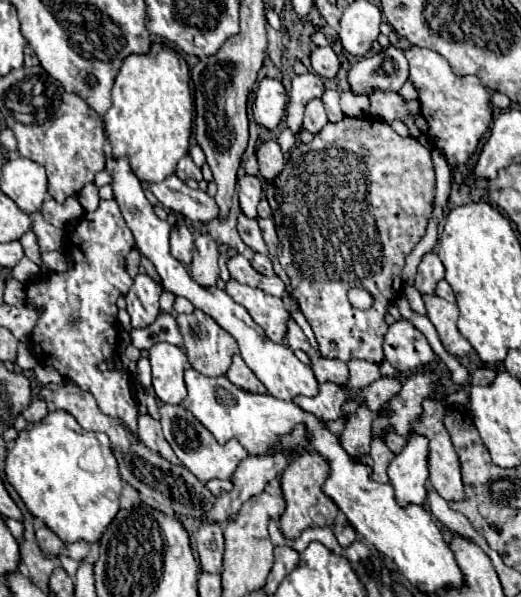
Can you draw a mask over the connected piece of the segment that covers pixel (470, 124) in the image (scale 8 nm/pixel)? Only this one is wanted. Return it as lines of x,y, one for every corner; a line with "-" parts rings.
428,48
404,50
410,62
410,80
418,90
422,116
430,124
428,138
446,154
448,164
464,164
492,124
490,90
476,76
454,76
446,60

